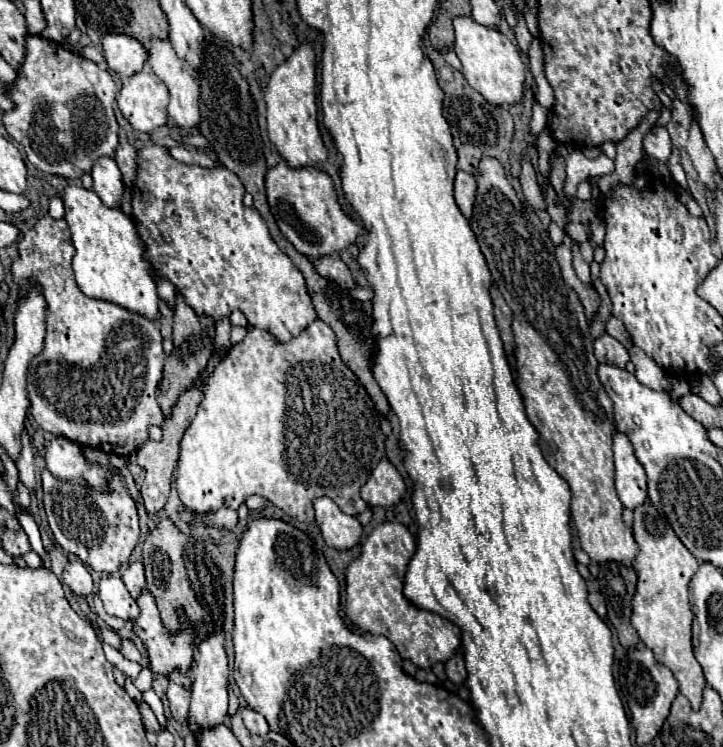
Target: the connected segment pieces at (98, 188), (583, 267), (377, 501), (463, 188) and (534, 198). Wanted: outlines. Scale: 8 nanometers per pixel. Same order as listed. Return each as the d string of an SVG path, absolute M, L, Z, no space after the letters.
M100 157L92 167L92 179L94 179L94 191L102 199L102 203L112 209L120 207L124 183L116 161L110 157Z
M572 243L572 257L574 257L574 269L576 269L578 277L580 277L586 285L592 285L592 281L590 281L590 267L588 267L588 263L582 259L582 253L580 253L578 243Z
M382 459L378 463L378 467L372 471L368 483L362 487L362 499L370 507L396 505L404 493L406 493L406 483L388 459Z
M458 171L454 179L454 199L458 209L468 221L471 220L476 197L476 179L466 171Z
M524 157L524 163L522 163L520 185L522 185L524 199L526 199L526 203L528 203L530 207L534 207L536 211L540 211L540 209L546 209L546 201L544 201L542 189L540 189L540 185L538 185L536 171L534 171L534 167L530 165L530 159L528 159L528 157Z

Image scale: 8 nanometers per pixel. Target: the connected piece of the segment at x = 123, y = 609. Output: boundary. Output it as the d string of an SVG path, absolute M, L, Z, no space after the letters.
M104 575L98 585L98 595L104 603L106 613L116 615L126 621L134 621L138 617L138 605L126 591L124 583L116 575Z

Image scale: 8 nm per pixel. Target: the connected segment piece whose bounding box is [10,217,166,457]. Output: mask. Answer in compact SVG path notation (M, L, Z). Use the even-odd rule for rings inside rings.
M42 217L18 243L18 257L12 261L12 279L18 287L18 297L28 293L28 281L36 281L46 301L46 337L42 351L30 361L26 391L30 399L28 413L48 433L66 437L74 443L128 457L148 441L148 425L162 425L162 411L154 399L156 385L162 379L164 351L162 335L154 321L130 313L128 309L86 297L72 273L74 245L64 219Z

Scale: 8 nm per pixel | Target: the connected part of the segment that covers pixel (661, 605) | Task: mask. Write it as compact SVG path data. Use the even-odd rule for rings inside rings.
M646 499L638 509L634 509L634 539L638 543L636 555L636 595L632 599L632 625L640 635L640 641L652 649L658 663L666 665L676 681L680 683L680 693L688 697L694 711L702 705L702 691L706 687L706 679L702 675L702 667L694 657L692 649L692 607L688 601L688 583L692 575L698 571L696 557L682 545L676 533L670 529L670 523L652 507Z

